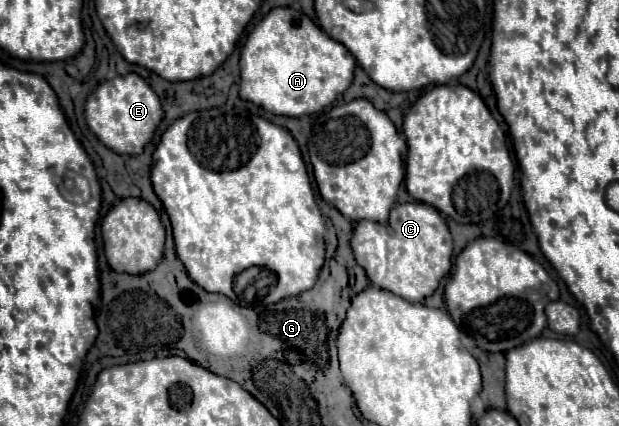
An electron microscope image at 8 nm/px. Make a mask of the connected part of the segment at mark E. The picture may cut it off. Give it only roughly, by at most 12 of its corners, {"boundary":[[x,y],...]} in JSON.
{"boundary":[[137,73],[87,97],[91,131],[121,155],[143,153],[163,107]]}

